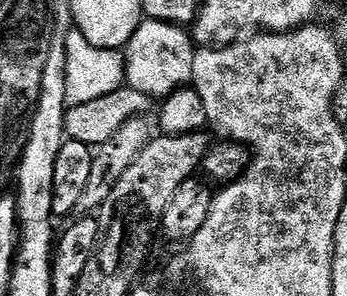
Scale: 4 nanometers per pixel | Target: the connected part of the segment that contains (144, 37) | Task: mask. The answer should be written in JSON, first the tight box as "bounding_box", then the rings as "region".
{"bounding_box":[124,18,195,98],"region":[[[145,18],[141,20],[134,35],[124,48],[124,55],[126,55],[125,82],[127,86],[152,98],[166,98],[173,91],[191,84],[195,54],[195,42],[183,26]]]}

